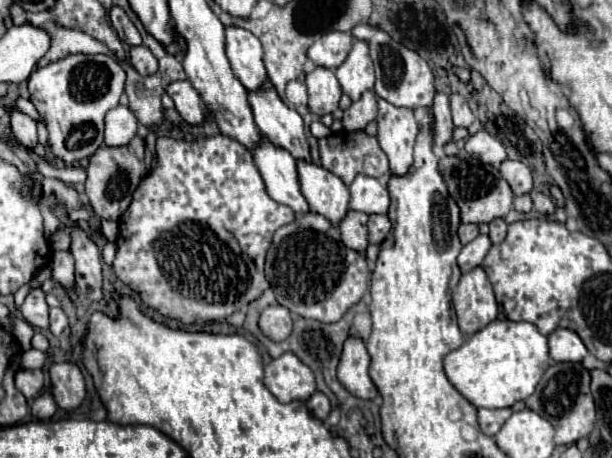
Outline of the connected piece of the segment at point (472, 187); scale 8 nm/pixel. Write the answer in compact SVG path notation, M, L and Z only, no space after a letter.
M474 156L442 158L440 166L442 166L444 180L448 184L448 192L456 200L456 204L460 206L462 222L474 222L474 224L492 222L494 218L504 218L510 212L514 194L496 166L484 164Z

